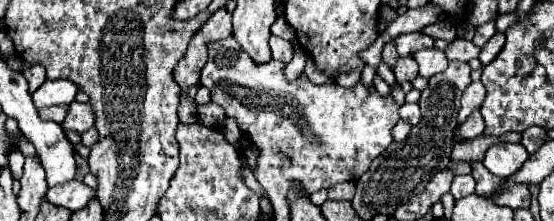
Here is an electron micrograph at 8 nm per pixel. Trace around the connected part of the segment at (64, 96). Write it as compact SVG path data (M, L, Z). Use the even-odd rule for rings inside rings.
M45 80L43 86L31 94L31 98L33 98L33 104L37 108L45 108L45 106L71 104L75 100L75 94L77 94L77 88L73 86L73 82Z

